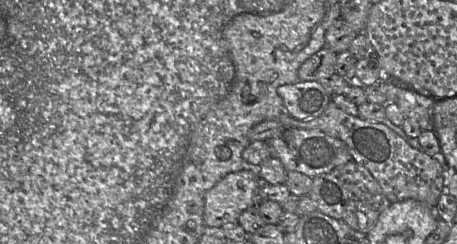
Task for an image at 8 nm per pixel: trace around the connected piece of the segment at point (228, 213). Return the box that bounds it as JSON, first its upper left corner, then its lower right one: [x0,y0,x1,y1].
[204,170,261,227]

